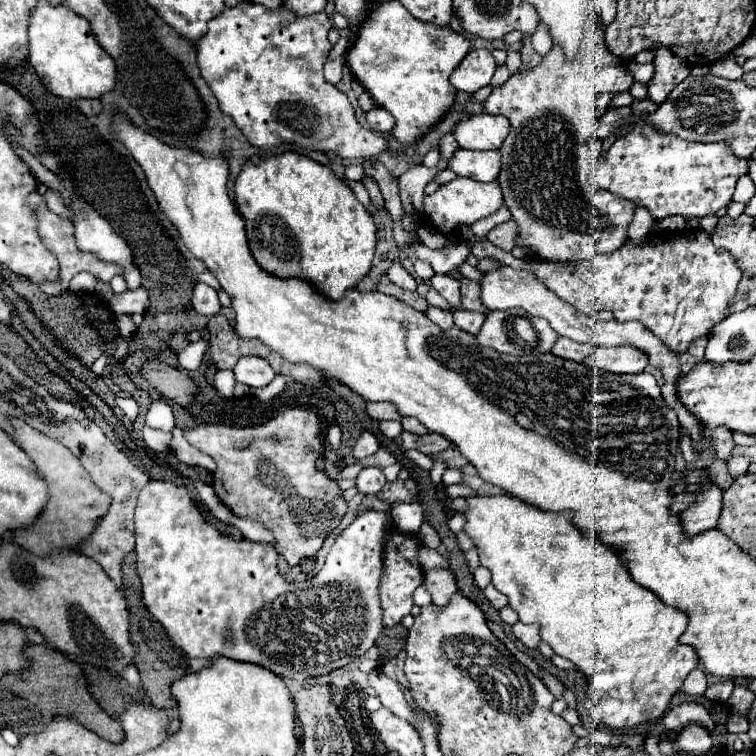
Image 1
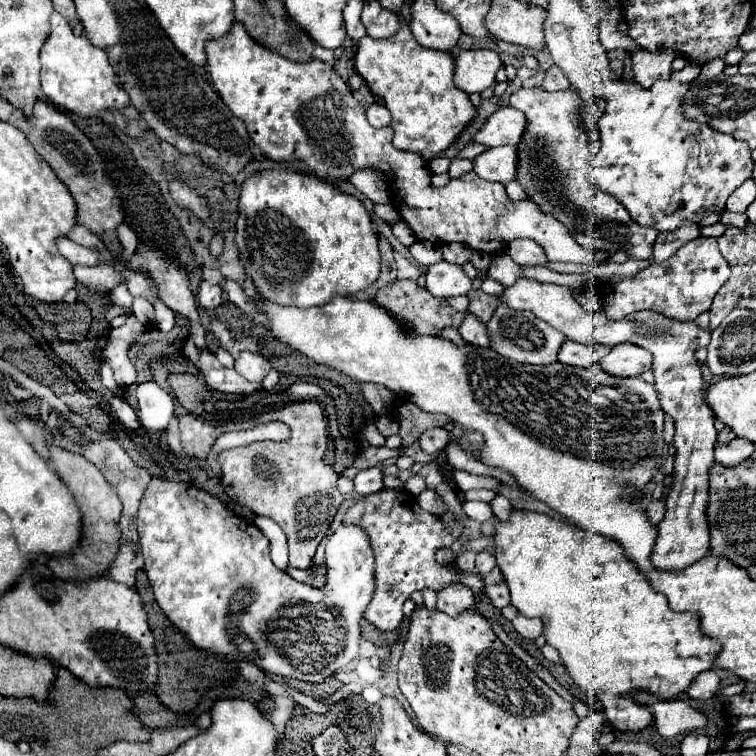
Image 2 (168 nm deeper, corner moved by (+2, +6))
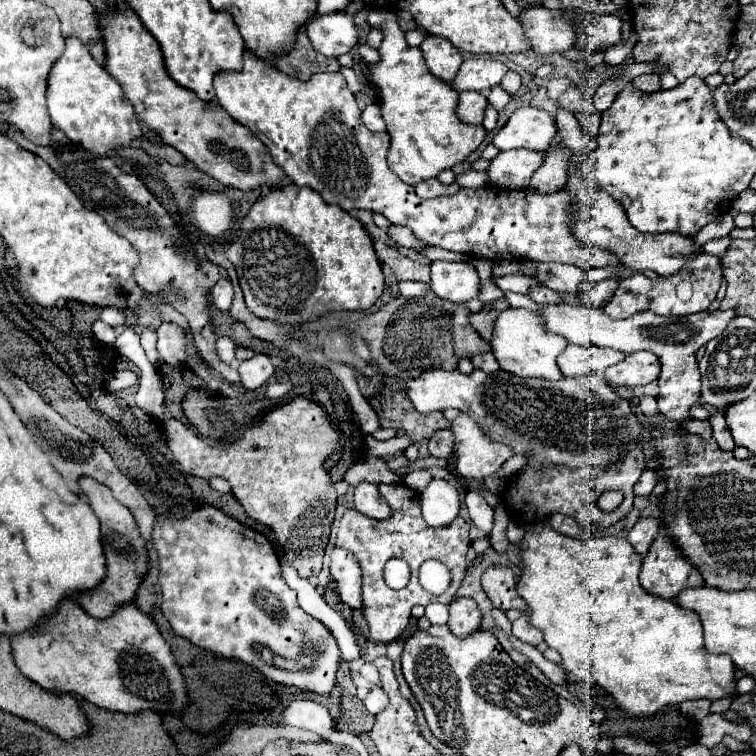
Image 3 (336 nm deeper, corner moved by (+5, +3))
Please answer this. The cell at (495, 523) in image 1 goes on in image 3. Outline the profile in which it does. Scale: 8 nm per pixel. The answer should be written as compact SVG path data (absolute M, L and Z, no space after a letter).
M538 523L528 525L520 551L524 565L518 593L530 607L532 625L544 633L548 647L562 655L564 671L578 677L578 681L598 683L624 711L636 717L652 715L660 707L684 701L718 701L738 695L734 661L730 655L712 655L706 651L700 617L674 601L656 599L642 591L638 583L642 557L626 539L596 537L582 541L566 537L546 523Z

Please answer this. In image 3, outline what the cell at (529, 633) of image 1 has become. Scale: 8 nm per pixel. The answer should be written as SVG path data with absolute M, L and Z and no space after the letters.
M522 613L522 617L512 623L512 635L528 645L538 645L542 641L542 631L532 627L528 613Z

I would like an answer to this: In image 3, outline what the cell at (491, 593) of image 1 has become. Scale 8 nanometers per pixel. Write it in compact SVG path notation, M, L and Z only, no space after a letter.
M500 565L488 567L482 577L482 587L496 609L528 611L526 601L516 591L516 577L510 567L500 567Z

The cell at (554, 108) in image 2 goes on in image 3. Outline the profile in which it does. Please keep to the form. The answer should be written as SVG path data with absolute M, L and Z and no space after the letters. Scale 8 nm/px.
M580 173L568 175L568 183L564 189L572 191L576 195L576 199L574 199L574 213L576 213L574 233L580 239L580 243L582 245L598 245L598 247L612 251L624 263L624 267L630 267L636 271L652 269L662 277L670 277L670 275L676 275L690 257L702 253L702 247L698 247L694 243L694 237L680 235L680 233L636 231L630 225L624 207L616 199L612 199L612 195L608 195L606 191L600 191L600 193L588 191L584 185L584 175L580 175Z

